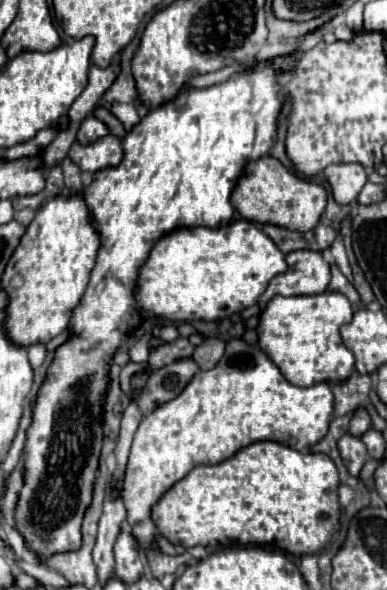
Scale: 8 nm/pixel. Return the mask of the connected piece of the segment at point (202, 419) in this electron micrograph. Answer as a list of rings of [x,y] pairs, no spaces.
[[[232,339],[226,345],[226,353],[220,363],[210,371],[200,371],[186,385],[186,389],[172,401],[160,405],[156,411],[146,415],[138,425],[134,435],[128,467],[122,483],[122,501],[126,507],[126,521],[132,529],[134,539],[144,543],[140,549],[156,547],[156,525],[152,523],[152,507],[160,501],[160,497],[182,477],[186,477],[198,465],[214,465],[230,459],[238,449],[254,443],[254,441],[278,441],[288,447],[304,447],[318,443],[326,433],[332,417],[334,395],[328,383],[318,383],[312,387],[296,387],[284,379],[280,369],[268,359],[268,355],[256,347],[248,345],[240,339]]]

